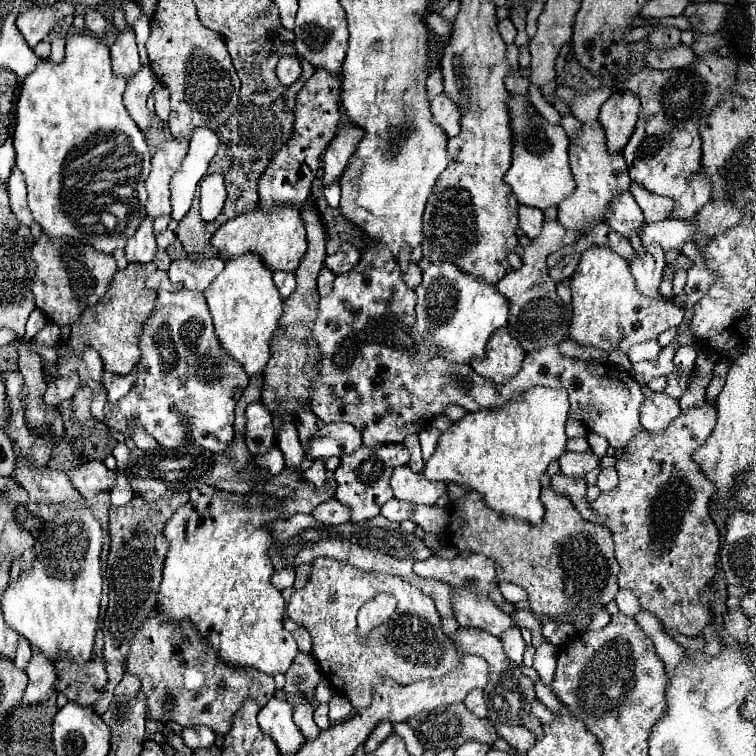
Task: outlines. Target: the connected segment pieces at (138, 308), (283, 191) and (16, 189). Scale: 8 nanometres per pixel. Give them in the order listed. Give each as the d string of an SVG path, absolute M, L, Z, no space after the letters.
M128 263L126 269L118 269L116 275L112 277L112 283L106 291L106 295L100 299L100 303L96 303L96 307L84 311L84 315L80 317L80 323L72 325L72 333L70 333L70 347L76 349L84 349L84 347L92 347L100 353L104 369L112 371L116 375L128 375L138 357L138 339L140 339L140 331L142 331L142 323L150 317L152 309L154 309L154 301L156 301L156 291L148 289L146 277L156 269L156 263Z
M316 71L300 89L294 107L296 121L292 129L292 139L274 155L274 159L270 161L270 165L266 167L264 175L258 181L258 195L262 209L270 209L282 203L302 207L304 201L308 199L310 185L320 167L320 155L324 153L328 141L332 141L332 137L336 135L340 123L340 109L336 101L338 87L340 81L334 75L328 75L326 71Z
M14 165L10 179L8 179L8 195L10 195L10 207L16 219L22 225L32 223L32 213L28 211L27 188L24 175L20 175L20 169Z

